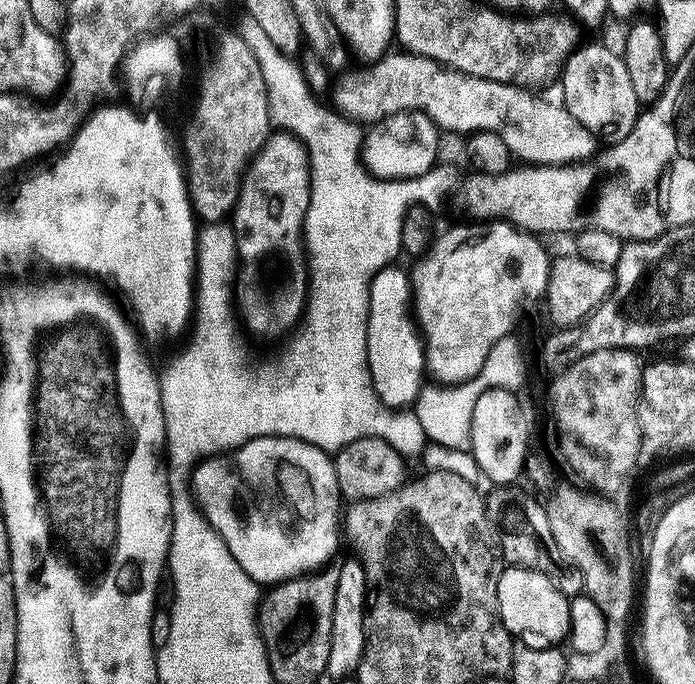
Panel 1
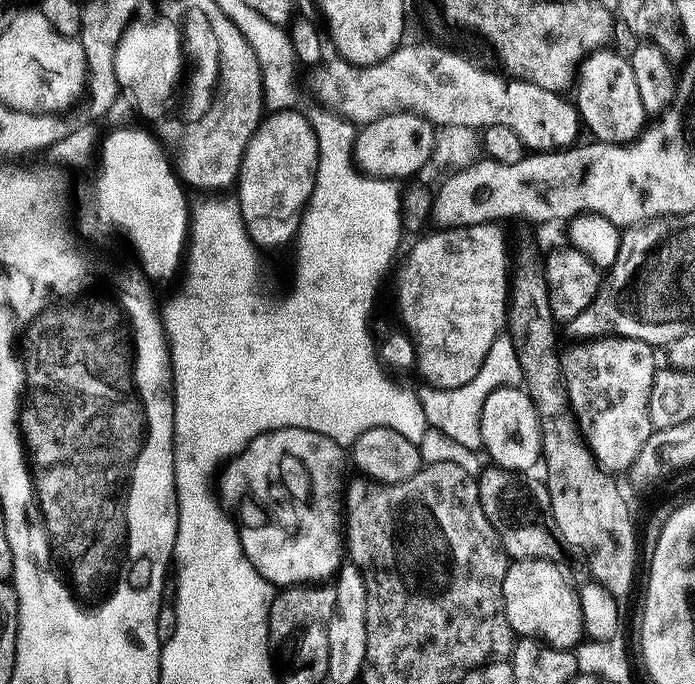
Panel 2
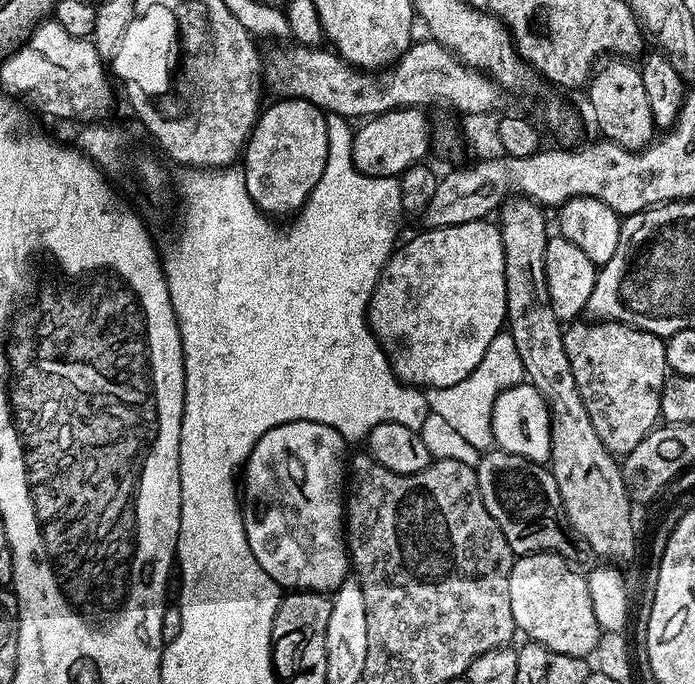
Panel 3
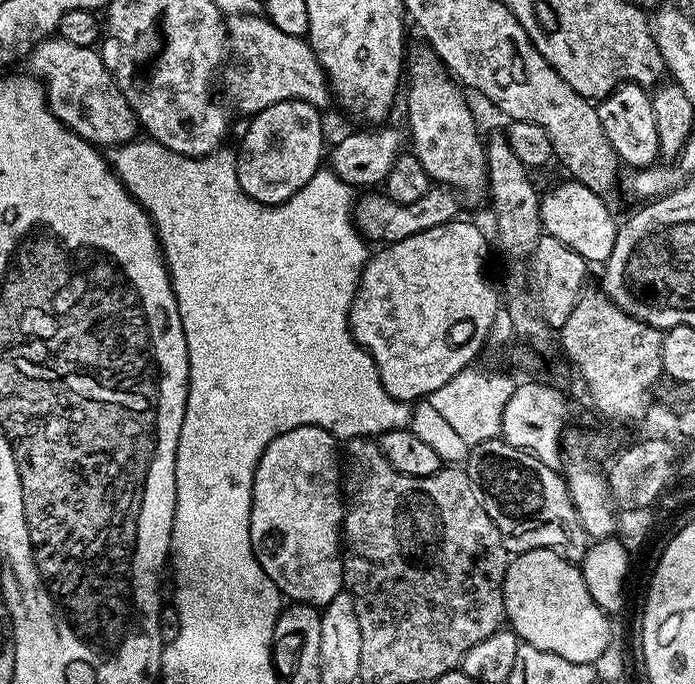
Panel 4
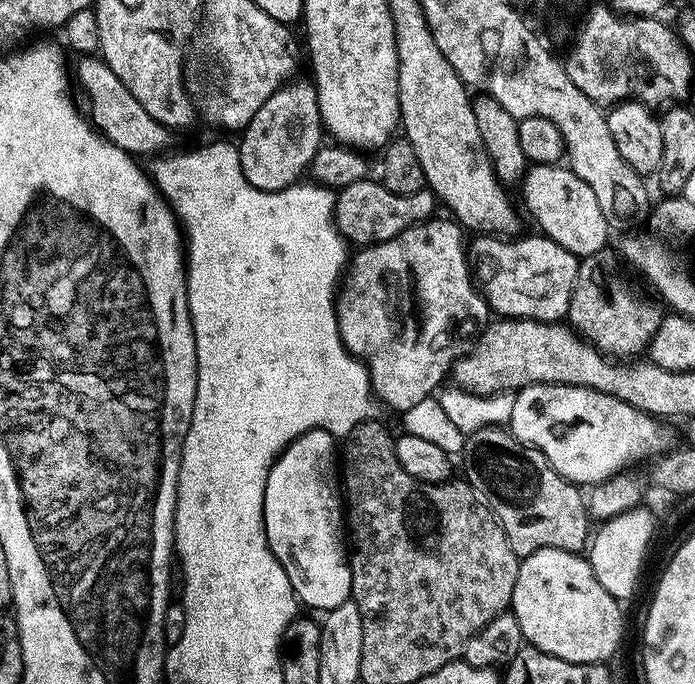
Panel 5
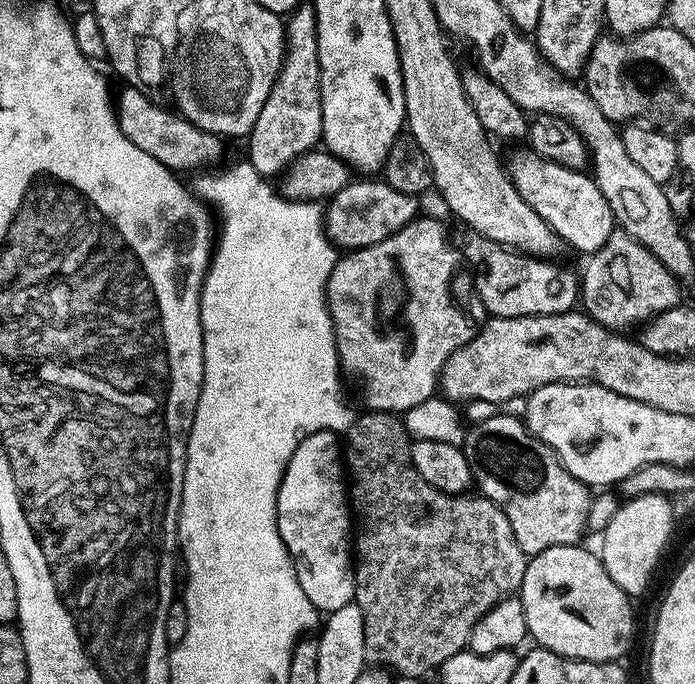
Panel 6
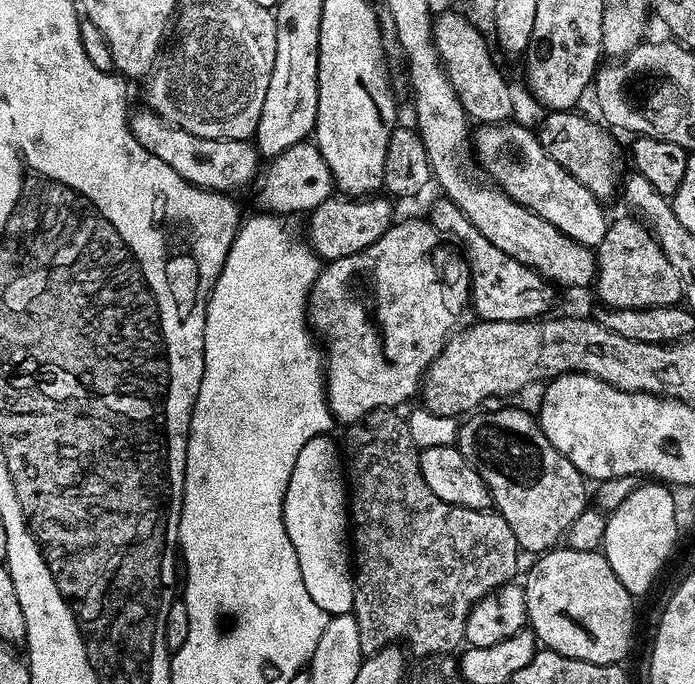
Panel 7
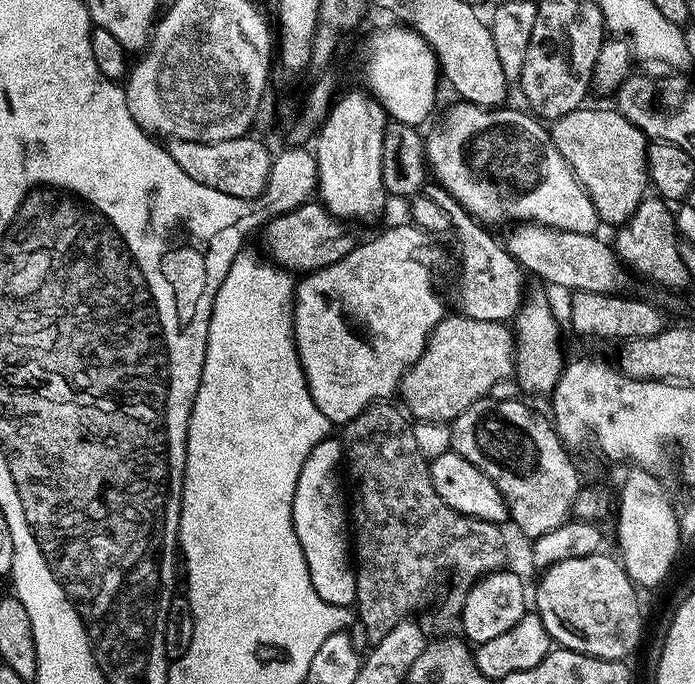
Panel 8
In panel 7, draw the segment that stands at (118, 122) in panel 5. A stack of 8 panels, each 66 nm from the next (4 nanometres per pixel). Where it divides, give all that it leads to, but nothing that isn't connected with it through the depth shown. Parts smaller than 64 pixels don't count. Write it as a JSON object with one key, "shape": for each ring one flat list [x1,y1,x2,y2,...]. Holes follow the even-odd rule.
{"shape":[[133,111,128,117,128,125,134,138,154,158,162,158,174,174,182,174,186,182,199,188,207,188,209,192,232,194,235,188,244,188,256,176,256,167,262,163,262,157,256,151,255,143,247,140,215,140,214,138,198,138,198,134,190,134,181,128,173,128,164,123,156,112]]}

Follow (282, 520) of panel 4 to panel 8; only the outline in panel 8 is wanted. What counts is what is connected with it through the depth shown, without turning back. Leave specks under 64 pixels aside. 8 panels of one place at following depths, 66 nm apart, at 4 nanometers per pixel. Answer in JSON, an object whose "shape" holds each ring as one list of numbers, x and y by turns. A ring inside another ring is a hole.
{"shape":[[339,439,323,440,310,450,302,466,302,474,298,474,292,521,294,534,298,534,306,566,310,570,310,582,314,590,318,590,318,598,322,598,322,602,330,602,330,606,348,608,356,603,356,569,354,548,350,543,350,504,342,479,343,464,344,445]]}

